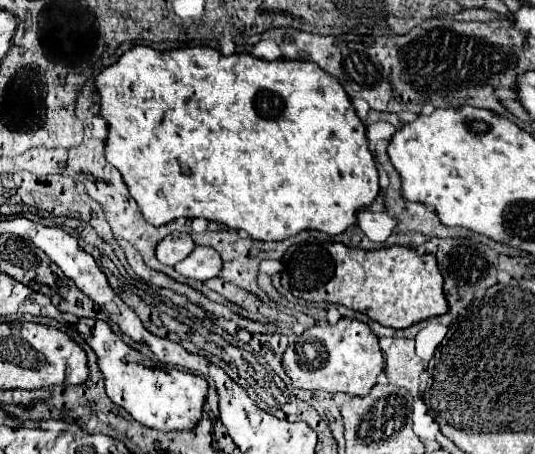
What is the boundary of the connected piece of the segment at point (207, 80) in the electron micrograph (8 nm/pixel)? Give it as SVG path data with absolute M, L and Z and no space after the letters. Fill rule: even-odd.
M137 45L121 55L121 59L107 69L103 69L97 79L97 91L101 95L101 111L99 115L109 121L109 137L107 137L107 161L123 175L129 193L137 201L141 213L151 225L165 225L179 217L203 217L207 221L215 221L221 225L227 225L231 229L243 229L257 241L283 241L287 237L293 237L305 229L317 229L327 235L339 235L347 227L357 223L357 211L371 205L379 193L379 173L373 161L373 155L369 151L369 141L365 135L365 125L357 117L349 95L345 93L343 85L337 77L331 77L325 73L319 65L309 61L289 61L289 59L277 59L277 61L265 61L259 57L253 57L249 53L233 53L225 57L221 51L211 47L181 47L171 51L155 51L151 47ZM197 109L213 109L213 151L209 151L209 185L199 187L197 193L193 193L193 173L185 167L185 153L183 153L183 125L185 117L193 117Z

